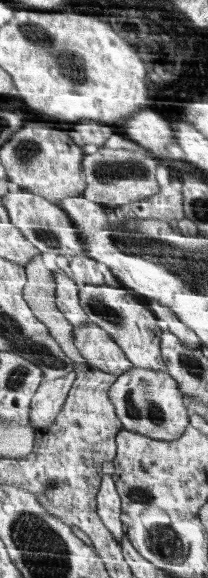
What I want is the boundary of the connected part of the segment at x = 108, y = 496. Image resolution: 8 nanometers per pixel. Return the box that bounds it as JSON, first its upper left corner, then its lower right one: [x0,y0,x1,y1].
[97,475,126,545]

